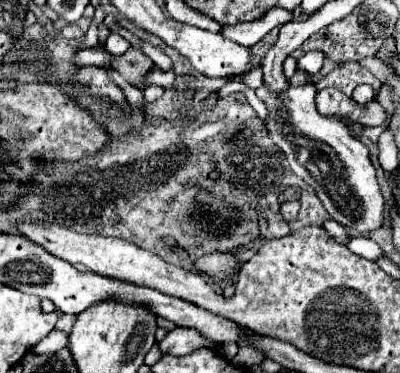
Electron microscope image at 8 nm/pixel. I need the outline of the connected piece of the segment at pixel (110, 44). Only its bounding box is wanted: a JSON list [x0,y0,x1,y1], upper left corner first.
[105,33,130,56]

